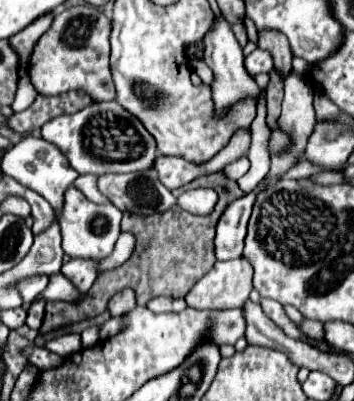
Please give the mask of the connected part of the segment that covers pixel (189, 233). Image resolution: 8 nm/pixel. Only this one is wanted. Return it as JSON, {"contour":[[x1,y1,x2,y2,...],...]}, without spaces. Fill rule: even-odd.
{"contour":[[213,172,201,178,195,178,193,182,181,186,175,190,175,196,183,194,185,190,191,188,213,188,219,194,217,206,211,214,207,216,195,216,195,214,185,214,179,206,173,206,165,212,155,212,149,216,143,214,133,214,133,212,123,212,121,220,121,230,131,232,135,236,135,250,129,256,127,262,113,270,105,270,105,274,99,274,95,284,91,286,89,294,79,302,79,304,69,304,69,302,47,302,45,318,39,328,39,334,51,332,55,328,81,322,85,318,95,318,101,312,105,312,109,298,123,290,125,286,133,288,137,294,137,304,145,304,149,298,155,296,171,296,171,298,183,298,215,264,215,254,213,254,213,238,215,238,215,226,225,212,225,208,241,198,245,192,237,186,237,182,229,180,223,172]]}

